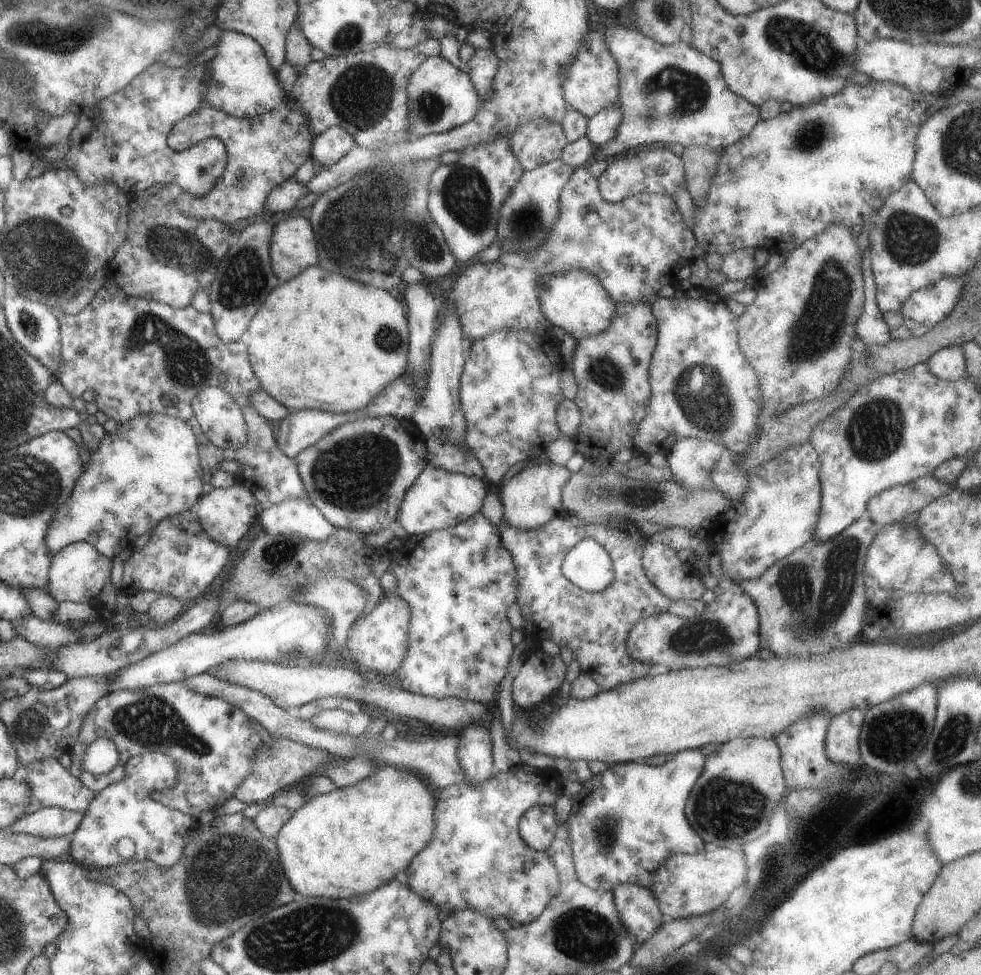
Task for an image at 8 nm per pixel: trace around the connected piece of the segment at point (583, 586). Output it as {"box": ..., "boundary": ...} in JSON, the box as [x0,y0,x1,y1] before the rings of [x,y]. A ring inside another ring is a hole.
{"box":[560,538,613,592],"boundary":[[[583,538],[563,557],[560,574],[581,591],[599,592],[613,579],[610,556],[593,540]]]}

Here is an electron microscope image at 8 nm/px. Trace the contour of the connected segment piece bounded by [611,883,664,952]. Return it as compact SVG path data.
M623 883L612 888L613 904L618 920L629 936L633 936L633 952L664 923L655 898L648 888Z

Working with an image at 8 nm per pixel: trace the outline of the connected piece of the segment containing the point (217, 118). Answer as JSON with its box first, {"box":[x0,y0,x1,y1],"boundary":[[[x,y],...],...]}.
{"box":[166,105,316,223],"boundary":[[[203,105],[171,127],[166,143],[175,151],[182,151],[203,139],[218,138],[226,147],[225,168],[219,180],[203,196],[189,196],[187,192],[175,189],[171,206],[175,206],[179,214],[193,216],[197,220],[223,223],[247,220],[265,210],[265,196],[271,188],[291,178],[293,172],[310,158],[311,141],[316,135],[309,130],[305,114],[292,105],[241,118]]]}

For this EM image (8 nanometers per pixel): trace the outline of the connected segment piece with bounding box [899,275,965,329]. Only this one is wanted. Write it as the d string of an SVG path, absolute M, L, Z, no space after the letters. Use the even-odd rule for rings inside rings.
M960 275L951 279L937 280L930 287L915 290L899 308L902 318L913 320L930 329L955 308L963 292L963 284L965 280Z

